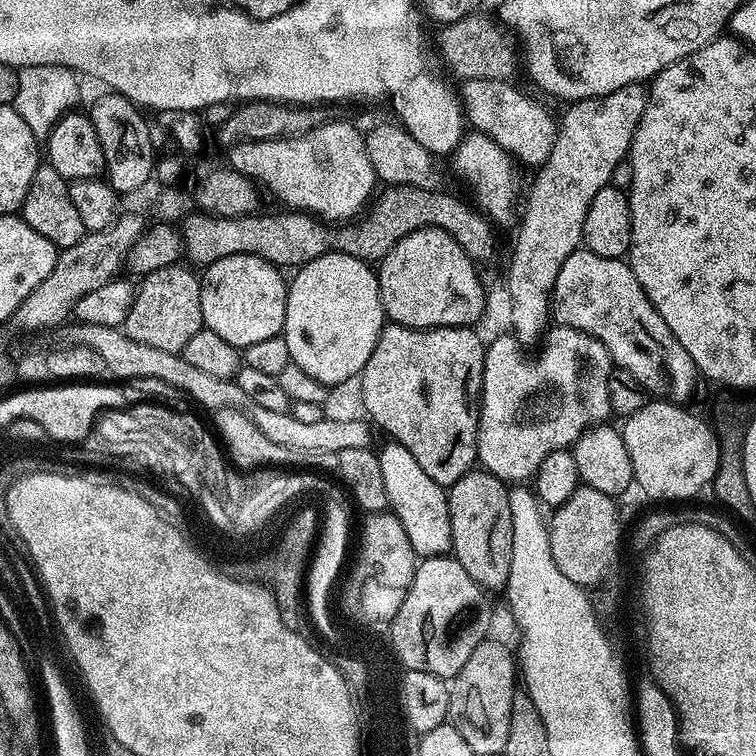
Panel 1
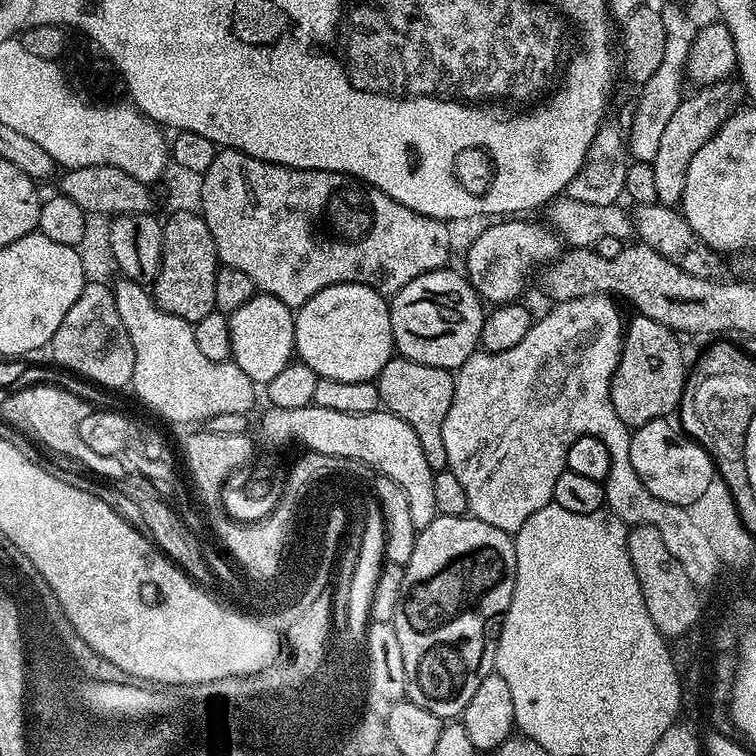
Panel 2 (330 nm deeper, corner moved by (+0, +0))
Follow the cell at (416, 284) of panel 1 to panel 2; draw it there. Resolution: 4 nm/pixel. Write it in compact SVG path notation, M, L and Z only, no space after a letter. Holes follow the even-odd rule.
M445 266L422 274L391 297L392 342L403 359L455 370L477 351L486 308L467 275L450 269Z

